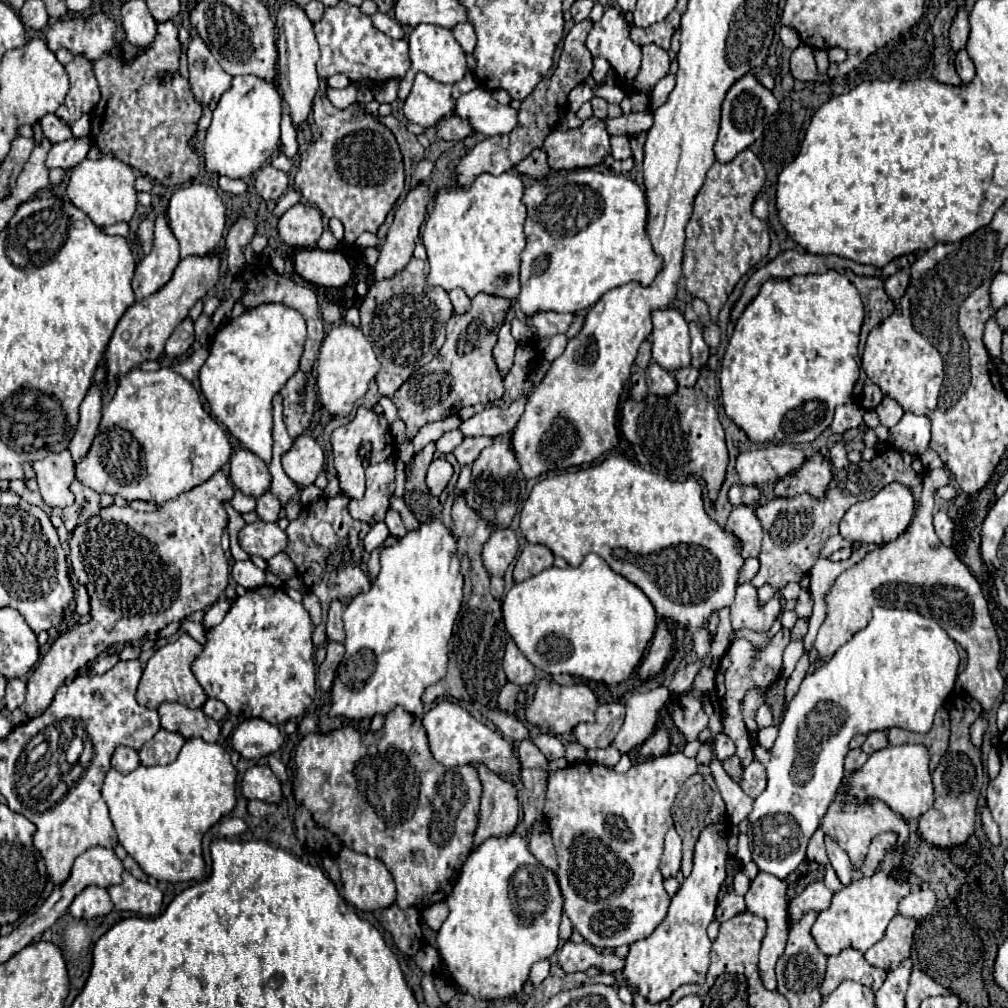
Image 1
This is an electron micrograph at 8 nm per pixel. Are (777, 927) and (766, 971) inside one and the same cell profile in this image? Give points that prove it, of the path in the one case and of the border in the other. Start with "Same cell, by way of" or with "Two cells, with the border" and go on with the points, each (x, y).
Same cell, by way of (772, 949)

